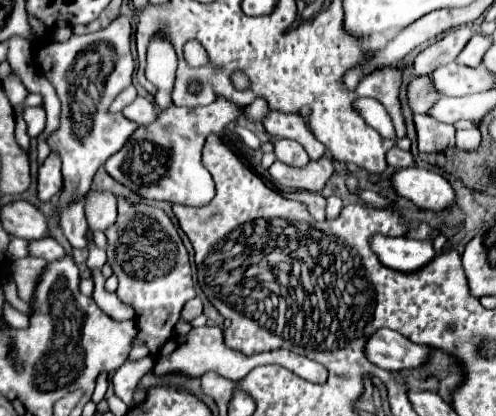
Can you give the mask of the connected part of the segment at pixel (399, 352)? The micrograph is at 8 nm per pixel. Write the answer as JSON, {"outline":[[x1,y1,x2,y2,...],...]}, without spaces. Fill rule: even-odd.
{"outline":[[387,328,373,332,365,344,367,360,391,372,421,366,427,354,429,354,427,346,413,344,399,332,393,332]]}

